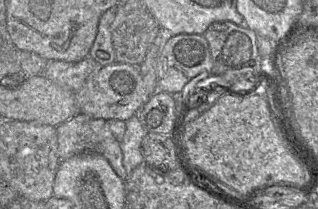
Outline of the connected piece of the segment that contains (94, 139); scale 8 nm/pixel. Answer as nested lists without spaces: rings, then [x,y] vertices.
[[[79,113],[56,129],[60,161],[84,153],[100,154],[108,160],[120,178],[127,178],[120,142],[106,120]]]

